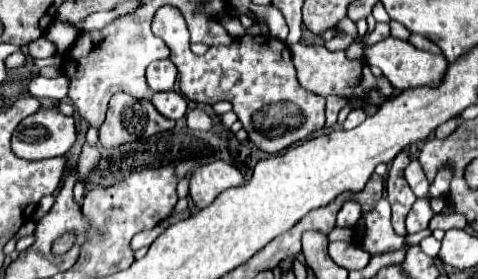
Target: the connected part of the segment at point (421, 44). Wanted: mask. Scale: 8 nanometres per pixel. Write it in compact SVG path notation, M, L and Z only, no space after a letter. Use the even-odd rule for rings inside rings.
M411 35L409 37L409 43L413 45L413 47L417 47L417 49L421 49L421 51L429 51L429 53L441 53L439 51L439 47L435 45L435 43L431 43L427 37L423 37L423 35Z

